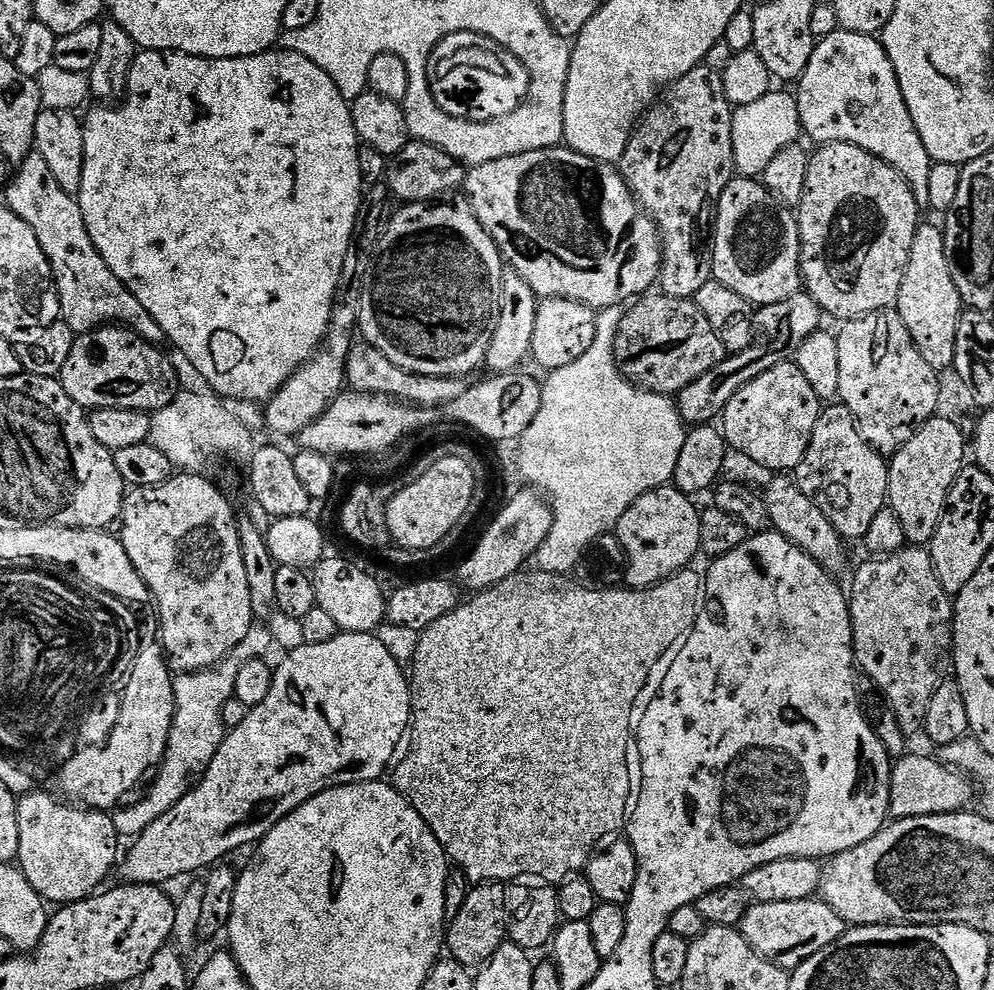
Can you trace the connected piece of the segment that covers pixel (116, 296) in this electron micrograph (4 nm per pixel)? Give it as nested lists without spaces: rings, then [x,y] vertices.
[[[29,154],[20,164],[20,169],[7,181],[2,197],[3,203],[25,223],[27,231],[34,237],[34,244],[40,248],[47,260],[47,267],[52,270],[52,276],[56,279],[54,291],[60,300],[60,317],[62,324],[72,331],[72,334],[94,332],[97,328],[105,326],[123,326],[136,333],[143,340],[149,340],[151,344],[159,345],[164,340],[164,332],[146,314],[142,302],[130,294],[128,287],[106,266],[106,262],[98,254],[94,242],[90,242],[90,234],[86,230],[86,222],[82,218],[80,201],[75,195],[67,193],[59,186],[54,175],[50,172],[46,162],[37,154]]]

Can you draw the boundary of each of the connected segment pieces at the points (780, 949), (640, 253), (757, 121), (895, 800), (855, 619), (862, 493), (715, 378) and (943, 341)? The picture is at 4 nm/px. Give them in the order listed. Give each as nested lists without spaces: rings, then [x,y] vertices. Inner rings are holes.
[[[820,899],[753,903],[740,919],[738,930],[759,956],[773,960],[782,969],[795,970],[803,960],[830,946],[846,931],[845,917],[841,913],[839,916],[826,901]]]
[[[552,150],[531,152],[501,160],[485,160],[469,167],[462,189],[468,195],[466,203],[477,222],[495,251],[497,248],[508,259],[511,271],[521,276],[538,298],[572,300],[599,310],[612,308],[615,304],[627,305],[643,297],[660,272],[662,245],[655,225],[642,214],[623,176],[582,162],[575,154],[556,154]]]
[[[770,90],[758,102],[735,109],[730,116],[732,130],[732,164],[741,177],[763,177],[766,166],[774,154],[793,147],[801,139],[798,106],[791,91]],[[798,139],[798,140],[796,140]]]
[[[904,756],[892,764],[892,775],[888,782],[888,815],[892,820],[937,816],[969,807],[968,799],[971,796],[973,799],[974,792],[968,789],[967,782],[960,777],[963,775],[945,766],[939,759],[936,760],[928,756]]]
[[[904,546],[883,558],[872,558],[852,576],[852,589],[847,589],[848,619],[852,622],[851,655],[860,668],[876,683],[884,695],[896,724],[904,732],[921,727],[927,704],[941,683],[940,659],[945,659],[950,644],[953,605],[949,593],[942,590],[927,551],[920,546]]]
[[[828,406],[816,419],[816,425],[812,431],[812,441],[808,443],[802,462],[794,469],[796,487],[826,518],[832,523],[832,528],[845,541],[854,540],[860,542],[870,527],[873,515],[878,511],[876,499],[883,497],[888,482],[888,465],[885,457],[877,455],[864,443],[860,437],[860,431],[852,420],[850,410],[843,406]]]
[[[801,295],[801,300],[797,298],[789,298],[783,300],[780,304],[772,304],[769,308],[760,308],[758,312],[758,340],[764,345],[761,346],[760,352],[764,357],[756,360],[756,356],[752,350],[740,350],[729,360],[721,359],[706,374],[702,374],[702,378],[698,378],[698,382],[690,382],[690,386],[686,386],[678,394],[678,407],[680,410],[680,419],[688,426],[704,426],[723,413],[724,408],[730,402],[730,398],[734,398],[734,394],[738,394],[738,390],[742,390],[742,386],[746,386],[746,382],[754,382],[754,378],[758,378],[758,374],[766,374],[766,370],[770,370],[778,362],[778,358],[784,351],[791,349],[793,346],[800,344],[807,336],[813,336],[821,327],[820,319],[822,313],[820,307],[812,301],[811,296]]]
[[[921,223],[917,227],[908,251],[908,261],[904,265],[904,275],[900,277],[900,289],[894,301],[894,309],[896,308],[901,322],[904,323],[903,331],[906,333],[907,339],[916,347],[918,354],[924,359],[924,363],[933,370],[939,370],[944,363],[946,365],[949,363],[950,357],[953,355],[953,339],[956,337],[957,323],[962,316],[961,301],[948,278],[941,253],[938,251],[943,249],[943,246],[944,233],[937,225],[935,228],[932,224]]]

